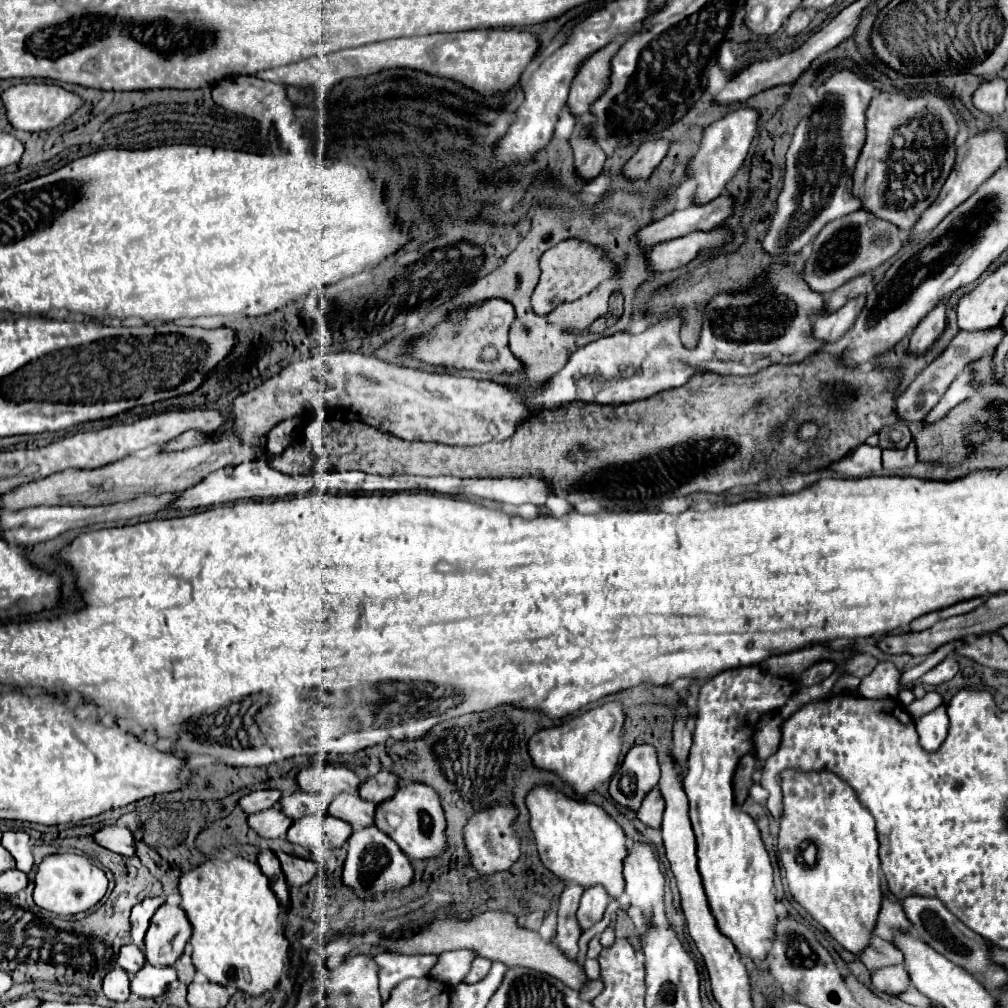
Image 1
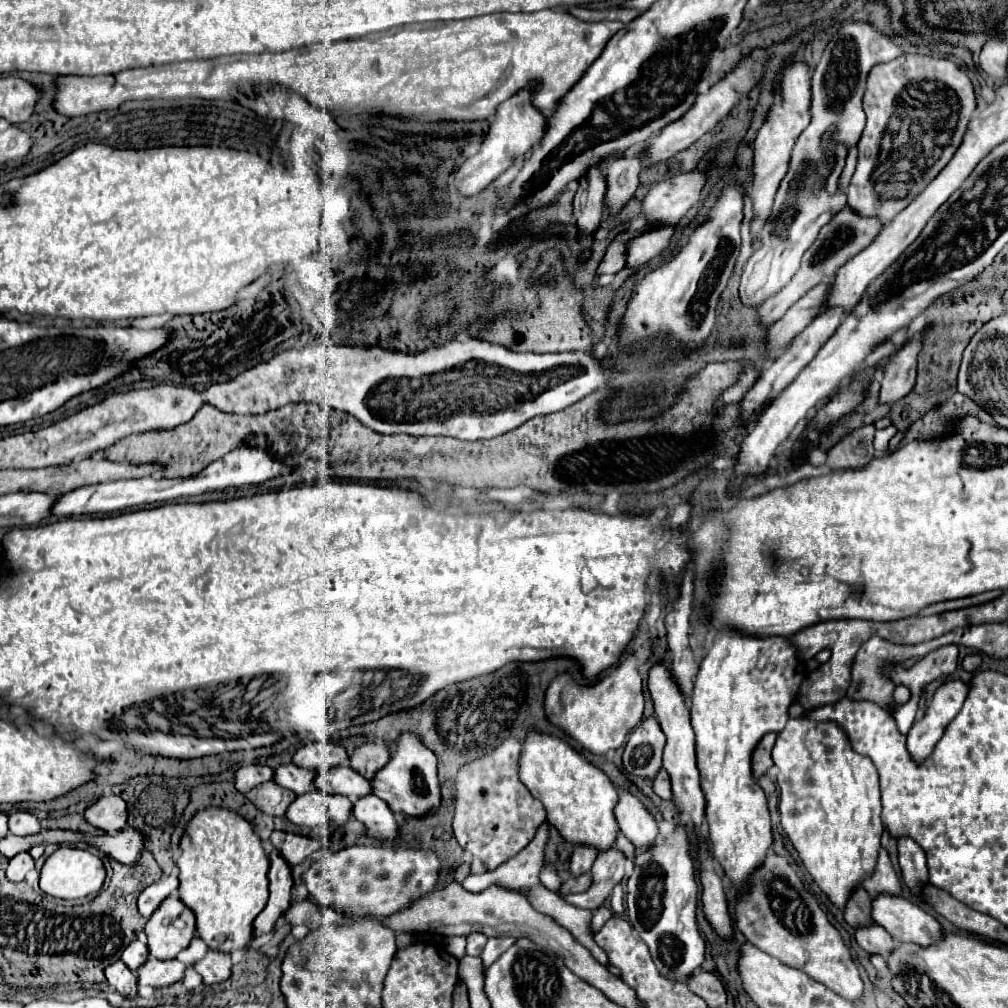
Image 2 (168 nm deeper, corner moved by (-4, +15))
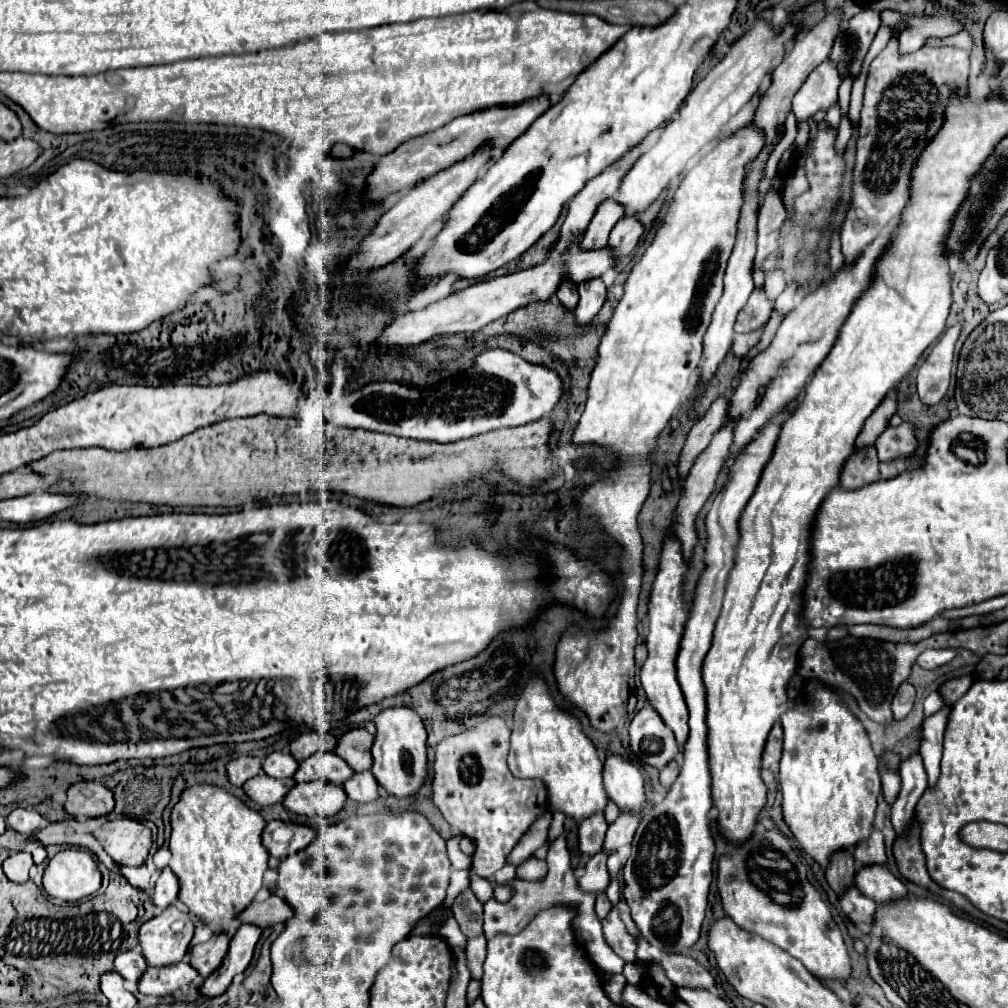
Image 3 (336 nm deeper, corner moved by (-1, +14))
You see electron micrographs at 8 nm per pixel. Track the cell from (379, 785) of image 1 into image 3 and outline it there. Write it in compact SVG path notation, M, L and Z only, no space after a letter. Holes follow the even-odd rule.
M359 728L343 734L339 746L335 748L335 754L341 756L355 772L365 772L371 770L373 756L371 756L371 746L373 746L373 736Z

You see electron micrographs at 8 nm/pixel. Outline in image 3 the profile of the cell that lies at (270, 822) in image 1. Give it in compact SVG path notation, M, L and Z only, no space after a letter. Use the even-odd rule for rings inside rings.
M259 774L259 776L251 778L249 782L245 782L243 790L259 806L273 806L273 804L281 802L293 786L295 786L293 778L277 780L277 778L271 778L267 774Z

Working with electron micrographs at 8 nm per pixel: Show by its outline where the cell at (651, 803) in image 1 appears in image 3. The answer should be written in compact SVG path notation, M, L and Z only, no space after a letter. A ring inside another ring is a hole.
M673 760L673 762L669 762L669 764L661 770L659 780L661 780L661 784L663 784L665 788L669 788L669 786L677 780L677 776L679 776L679 762Z

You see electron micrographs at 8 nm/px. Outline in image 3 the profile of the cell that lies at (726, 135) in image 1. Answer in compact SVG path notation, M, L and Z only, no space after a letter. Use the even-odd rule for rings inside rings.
M623 216L609 236L609 246L615 250L619 258L629 256L645 234L645 226L635 216Z

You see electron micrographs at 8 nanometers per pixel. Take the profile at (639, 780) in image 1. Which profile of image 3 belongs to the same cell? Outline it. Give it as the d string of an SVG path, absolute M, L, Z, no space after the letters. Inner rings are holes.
M645 704L629 726L631 752L641 764L663 768L679 754L673 732L663 724L659 714Z

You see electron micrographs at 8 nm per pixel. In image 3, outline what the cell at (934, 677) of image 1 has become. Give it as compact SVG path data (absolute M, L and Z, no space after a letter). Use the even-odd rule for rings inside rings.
M925 650L919 656L919 666L933 670L943 664L949 664L955 658L955 654L957 654L957 650Z

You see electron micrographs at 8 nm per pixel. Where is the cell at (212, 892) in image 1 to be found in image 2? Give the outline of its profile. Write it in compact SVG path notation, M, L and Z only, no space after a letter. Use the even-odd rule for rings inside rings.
M204 807L180 837L180 899L196 915L196 931L210 949L234 951L252 941L252 921L268 901L268 855L254 825L222 807Z

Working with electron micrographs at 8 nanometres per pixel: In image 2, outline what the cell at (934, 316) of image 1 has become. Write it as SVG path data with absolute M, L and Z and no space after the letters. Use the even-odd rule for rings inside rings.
M914 335L886 365L880 389L880 403L892 405L904 399L916 381L916 357L920 351L920 335Z

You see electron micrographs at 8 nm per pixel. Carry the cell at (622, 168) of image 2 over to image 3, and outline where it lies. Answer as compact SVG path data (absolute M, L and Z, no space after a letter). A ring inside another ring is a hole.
M613 198L605 200L599 208L597 208L597 214L591 218L585 234L583 234L583 240L579 242L579 248L581 250L591 250L591 248L605 248L607 246L607 240L609 240L609 234L611 234L611 228L615 226L615 222L623 216L623 206L619 202L615 202Z

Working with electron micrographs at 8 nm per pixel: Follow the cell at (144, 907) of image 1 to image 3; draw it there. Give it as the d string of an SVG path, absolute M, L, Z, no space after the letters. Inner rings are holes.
M165 868L159 876L159 880L155 882L151 902L157 910L165 910L169 904L173 904L177 900L177 892L179 892L177 876L171 872L171 868Z

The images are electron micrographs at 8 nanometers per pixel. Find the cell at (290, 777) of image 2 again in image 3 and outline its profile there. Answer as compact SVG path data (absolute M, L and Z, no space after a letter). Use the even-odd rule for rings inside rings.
M273 752L265 758L263 770L273 778L293 778L299 762L289 752Z

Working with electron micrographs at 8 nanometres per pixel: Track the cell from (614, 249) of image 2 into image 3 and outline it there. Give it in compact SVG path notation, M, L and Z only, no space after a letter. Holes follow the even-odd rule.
M591 278L589 282L581 282L577 290L579 290L579 304L575 308L575 314L581 324L587 324L605 302L605 282L601 278Z

